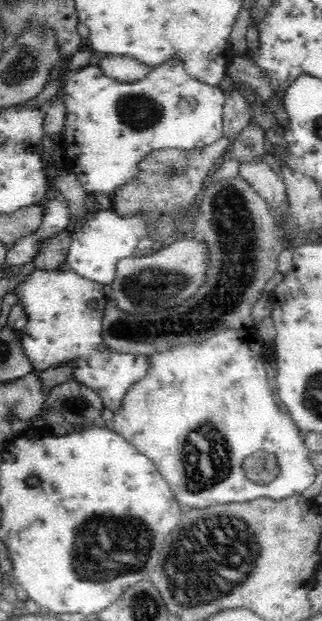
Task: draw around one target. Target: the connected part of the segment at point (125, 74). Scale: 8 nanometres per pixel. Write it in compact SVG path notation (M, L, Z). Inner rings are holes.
M110 54L100 60L103 74L117 79L119 82L139 82L152 68L135 60L133 57Z

